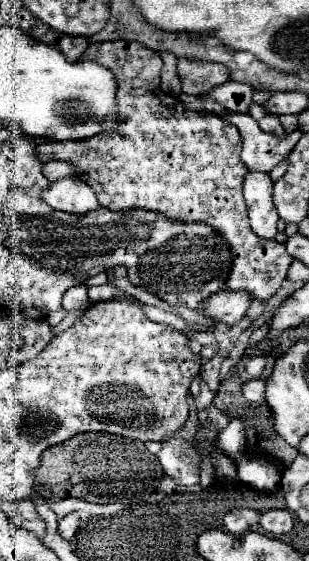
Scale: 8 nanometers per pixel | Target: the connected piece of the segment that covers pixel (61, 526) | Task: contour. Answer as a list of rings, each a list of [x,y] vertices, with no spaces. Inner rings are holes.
[[[68,514],[64,516],[60,522],[58,522],[58,534],[64,538],[64,540],[72,540],[76,530],[78,530],[78,524],[80,524],[80,518],[78,514]]]

